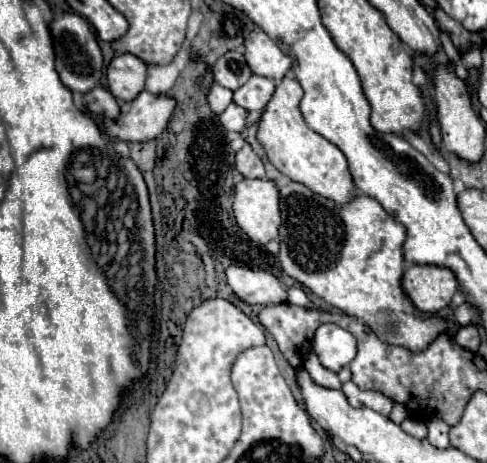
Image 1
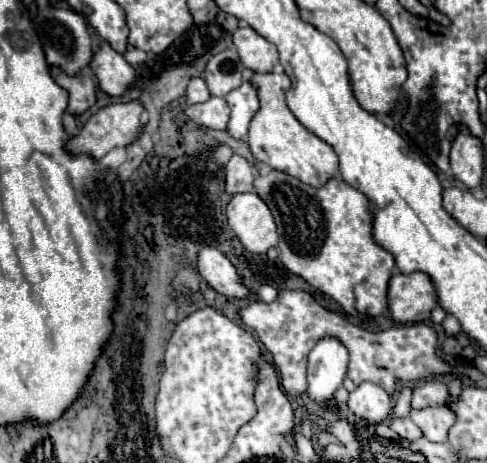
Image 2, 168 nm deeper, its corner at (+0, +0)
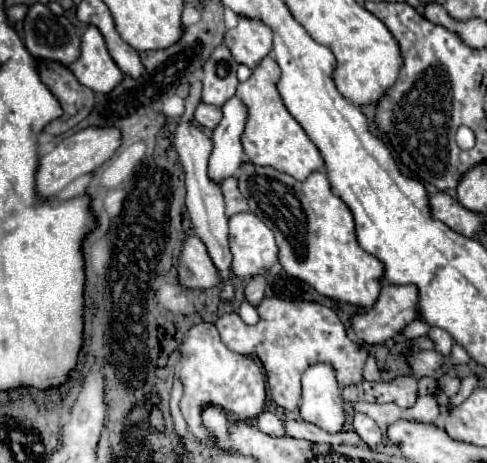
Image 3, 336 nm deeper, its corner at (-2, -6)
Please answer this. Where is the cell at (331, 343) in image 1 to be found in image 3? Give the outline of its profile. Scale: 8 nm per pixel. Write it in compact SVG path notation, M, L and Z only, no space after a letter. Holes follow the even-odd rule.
M318 363L308 367L302 377L300 417L306 423L318 425L328 433L338 433L344 427L344 407L340 387L334 379L334 369Z

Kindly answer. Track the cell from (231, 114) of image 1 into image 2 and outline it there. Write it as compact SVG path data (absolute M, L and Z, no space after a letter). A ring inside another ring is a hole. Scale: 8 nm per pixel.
M210 97L206 103L190 105L186 115L208 129L226 129L230 121L230 109L224 97Z

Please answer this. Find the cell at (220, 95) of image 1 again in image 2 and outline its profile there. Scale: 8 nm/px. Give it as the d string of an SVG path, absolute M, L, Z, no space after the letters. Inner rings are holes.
M196 77L196 79L192 79L188 83L186 99L188 99L188 105L192 105L192 103L204 103L204 101L210 99L210 91L208 91L206 83L200 77Z

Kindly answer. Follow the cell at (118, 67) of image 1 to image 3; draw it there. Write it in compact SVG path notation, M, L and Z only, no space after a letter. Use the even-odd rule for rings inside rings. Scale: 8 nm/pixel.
M88 25L80 39L80 55L68 65L78 83L90 87L96 93L112 91L122 81L122 71L112 61L104 37L98 27Z

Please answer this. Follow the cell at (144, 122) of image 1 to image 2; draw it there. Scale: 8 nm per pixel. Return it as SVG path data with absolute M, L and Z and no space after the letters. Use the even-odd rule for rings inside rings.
M128 101L128 103L112 103L102 107L98 113L92 115L92 119L82 127L82 131L72 137L66 145L66 149L70 153L88 153L96 159L100 159L102 155L106 155L110 149L114 147L128 147L132 145L140 133L144 131L142 123L140 123L140 115L144 111L144 105L140 101Z

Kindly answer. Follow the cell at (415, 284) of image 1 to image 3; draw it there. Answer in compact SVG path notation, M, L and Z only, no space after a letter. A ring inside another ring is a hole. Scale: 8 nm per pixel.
M384 283L382 291L376 299L376 303L366 309L364 313L356 313L350 317L352 323L352 331L356 333L356 337L368 345L380 345L392 337L396 337L410 321L414 321L418 317L418 289L410 287L410 285L390 285Z

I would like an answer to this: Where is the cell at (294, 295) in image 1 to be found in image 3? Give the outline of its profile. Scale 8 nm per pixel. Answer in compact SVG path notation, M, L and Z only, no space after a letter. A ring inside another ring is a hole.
M246 301L240 305L238 315L242 317L242 321L244 321L246 325L254 325L254 323L258 321L258 311L256 311L256 307L252 307L252 305L246 303Z

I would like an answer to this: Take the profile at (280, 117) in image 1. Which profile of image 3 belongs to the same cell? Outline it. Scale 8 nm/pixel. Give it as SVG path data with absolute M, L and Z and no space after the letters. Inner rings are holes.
M264 57L256 69L252 71L252 77L244 83L238 83L236 97L244 103L248 117L246 127L242 131L242 149L248 155L252 163L274 167L276 171L282 171L286 175L292 175L294 179L302 181L316 169L324 167L324 159L318 151L318 147L308 139L300 123L288 113L286 105L282 103L282 97L276 89L276 81L280 77L280 67L272 57Z

